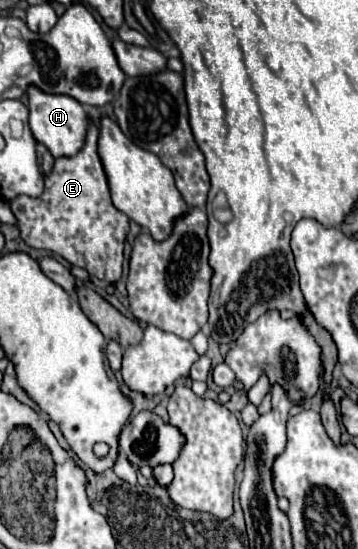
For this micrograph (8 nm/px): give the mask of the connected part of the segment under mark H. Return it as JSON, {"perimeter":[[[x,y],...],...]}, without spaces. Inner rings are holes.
{"perimeter":[[[30,85],[26,89],[28,95],[28,109],[30,109],[30,129],[36,137],[36,141],[44,143],[54,157],[70,157],[78,153],[78,149],[84,145],[86,137],[86,111],[84,107],[74,101],[74,97],[66,95],[52,95],[44,93],[36,85]]]}

